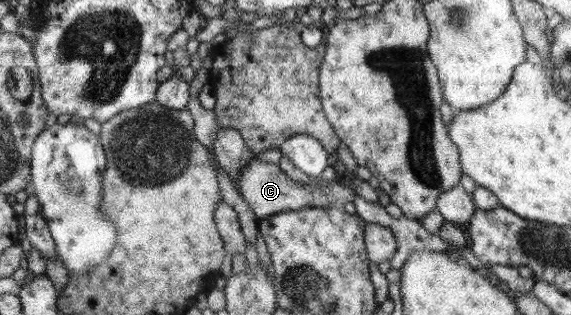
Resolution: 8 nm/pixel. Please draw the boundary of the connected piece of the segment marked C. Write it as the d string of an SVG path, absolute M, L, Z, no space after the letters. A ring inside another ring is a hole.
M252 158L248 166L244 166L238 180L240 195L245 199L251 210L254 211L258 220L265 217L285 212L296 211L302 208L322 208L332 210L337 207L343 207L346 204L352 204L357 198L356 192L348 184L340 181L331 181L330 183L320 180L319 184L301 184L292 180L279 165L268 163Z

